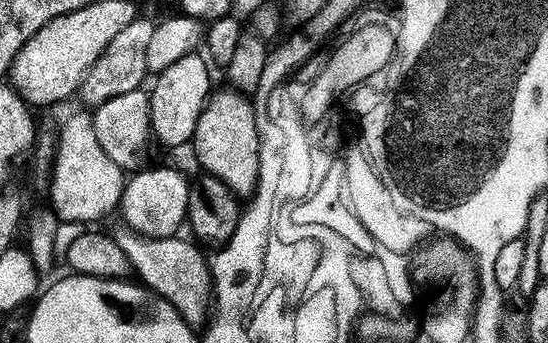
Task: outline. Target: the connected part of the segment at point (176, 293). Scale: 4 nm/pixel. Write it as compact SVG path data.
M119 227L113 233L117 247L125 251L134 276L156 297L164 297L192 327L208 324L209 310L213 305L211 267L208 258L198 249L194 240L186 241L183 235L174 237L142 237L132 229Z

